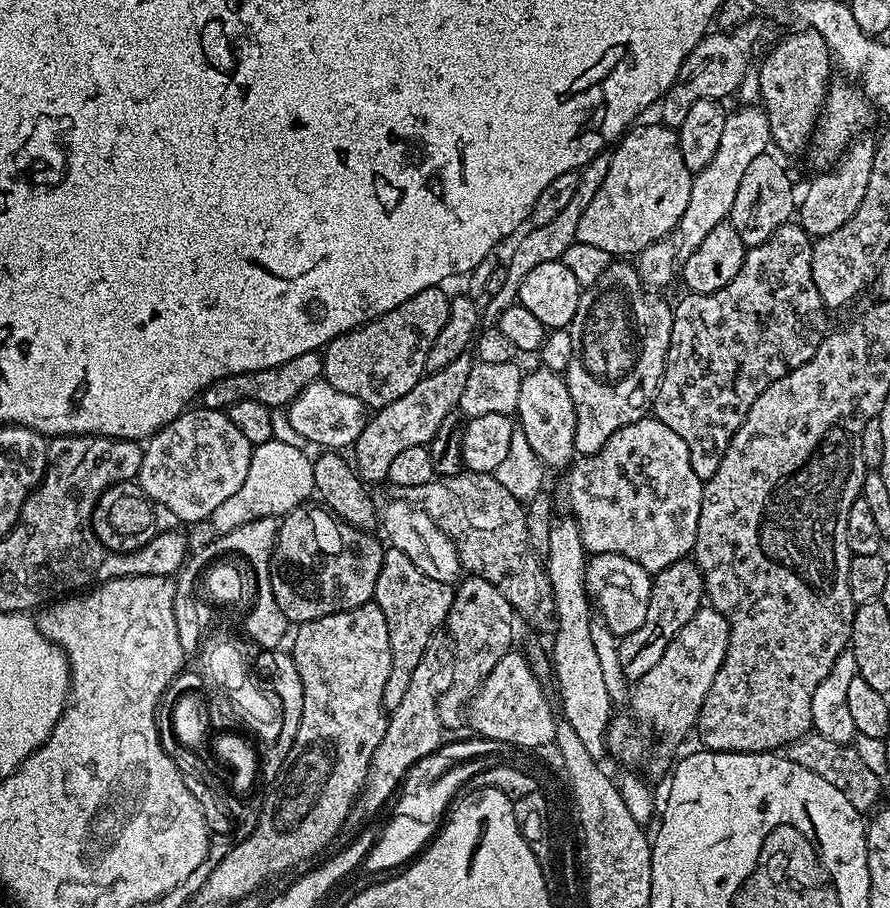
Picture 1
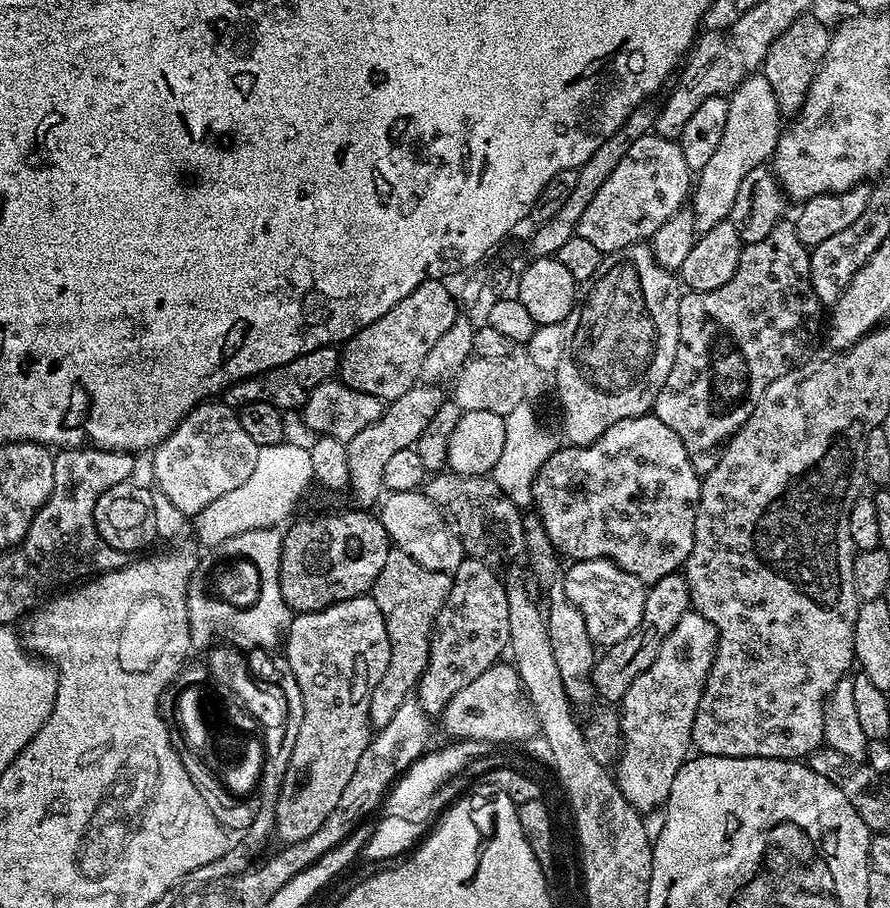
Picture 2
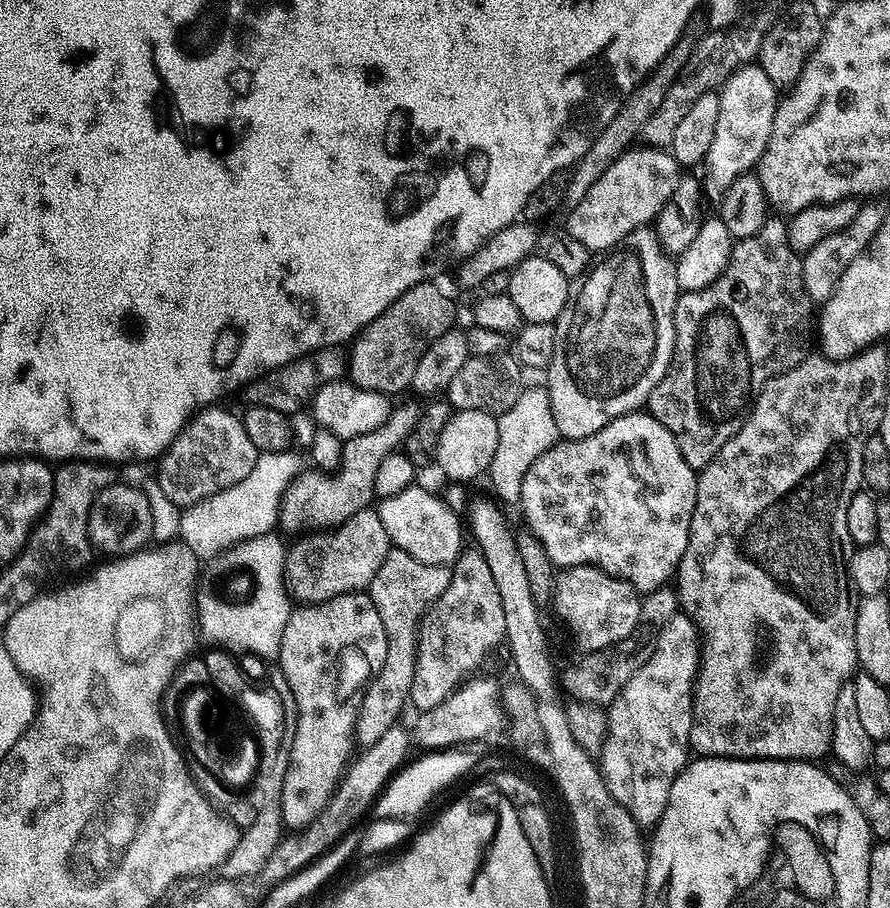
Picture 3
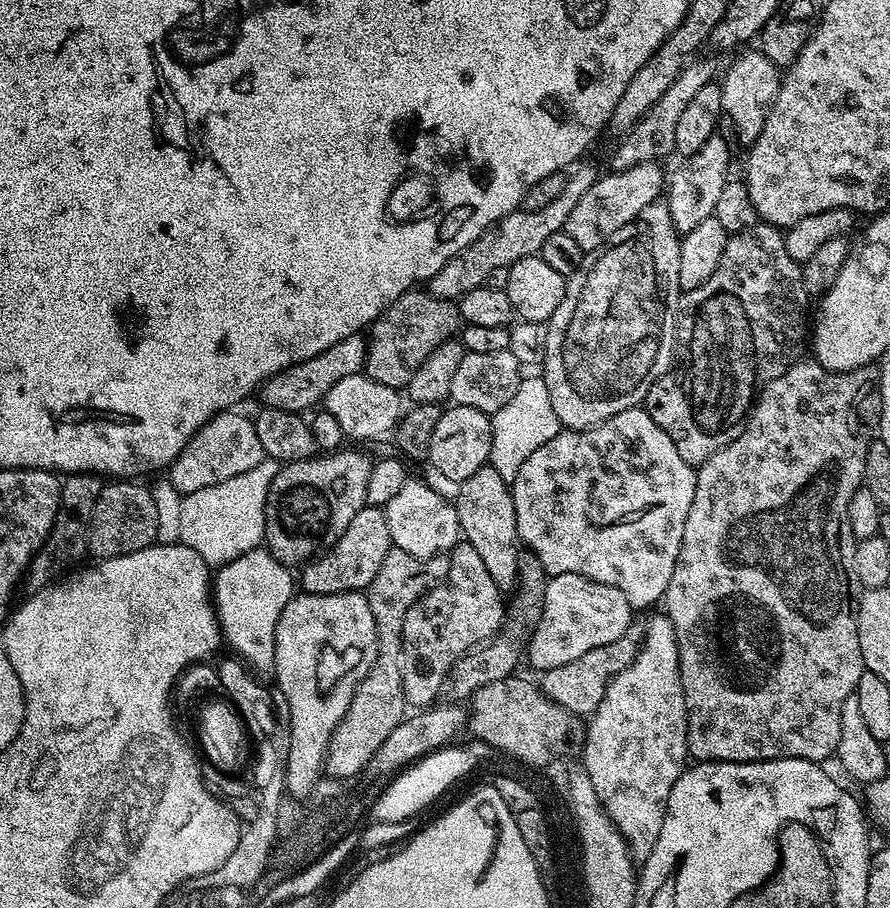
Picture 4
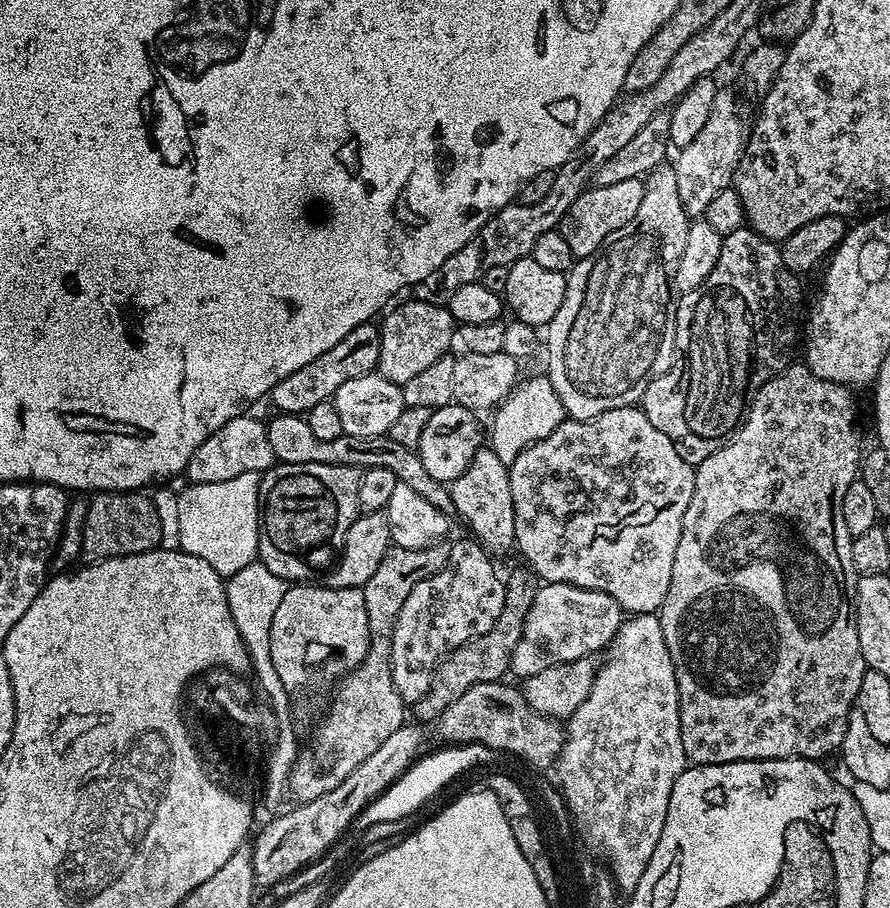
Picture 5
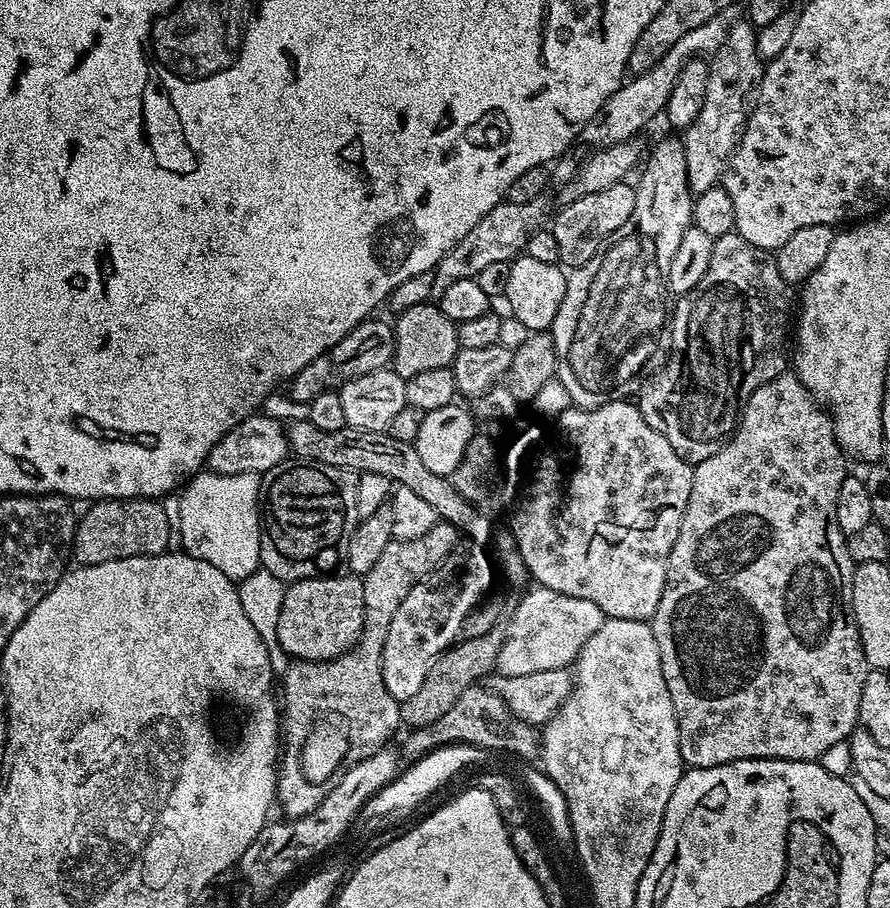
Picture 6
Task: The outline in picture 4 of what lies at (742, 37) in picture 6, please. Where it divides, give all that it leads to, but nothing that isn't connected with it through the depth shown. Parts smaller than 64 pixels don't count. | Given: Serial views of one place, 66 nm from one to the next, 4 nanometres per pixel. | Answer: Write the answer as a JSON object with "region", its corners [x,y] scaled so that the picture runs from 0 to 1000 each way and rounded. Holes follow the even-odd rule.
{"region":[[[801,148],[787,165],[778,172],[767,173],[763,177],[764,182],[753,189],[748,198],[748,224],[761,256],[767,258],[780,253],[780,249],[785,249],[793,240],[802,237],[807,217],[820,197],[818,180],[821,176],[817,156],[809,148]]]}

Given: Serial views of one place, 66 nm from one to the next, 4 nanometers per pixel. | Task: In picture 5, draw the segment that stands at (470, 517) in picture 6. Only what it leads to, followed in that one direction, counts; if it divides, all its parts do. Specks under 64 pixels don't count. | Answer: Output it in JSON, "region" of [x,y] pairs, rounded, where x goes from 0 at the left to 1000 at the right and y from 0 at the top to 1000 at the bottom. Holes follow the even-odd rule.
{"region":[[[316,454],[307,457],[307,463],[300,464],[301,481],[303,482],[303,493],[306,501],[313,510],[317,511],[383,511],[384,513],[394,513],[394,515],[408,518],[410,515],[419,515],[420,513],[434,513],[434,518],[443,518],[446,530],[451,533],[460,533],[462,537],[474,544],[474,548],[479,548],[479,553],[487,554],[492,557],[492,562],[507,565],[509,563],[507,544],[504,534],[498,533],[492,526],[483,526],[483,522],[479,522],[479,513],[474,513],[474,504],[471,497],[466,492],[457,493],[449,485],[444,485],[444,479],[434,480],[389,480],[384,479],[370,486],[358,483],[356,479],[348,474],[345,461],[340,457],[329,456],[326,454]]]}

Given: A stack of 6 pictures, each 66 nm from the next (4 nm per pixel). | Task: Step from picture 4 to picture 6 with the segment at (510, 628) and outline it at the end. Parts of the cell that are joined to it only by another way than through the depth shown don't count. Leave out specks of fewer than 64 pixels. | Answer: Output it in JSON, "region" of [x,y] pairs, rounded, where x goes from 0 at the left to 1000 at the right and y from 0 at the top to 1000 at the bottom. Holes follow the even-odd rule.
{"region":[[[558,689],[546,694],[546,698],[521,705],[518,709],[511,709],[509,714],[500,716],[485,729],[483,738],[479,738],[474,757],[463,768],[448,772],[451,798],[460,803],[482,800],[483,795],[497,790],[524,759],[538,754],[545,747],[554,743],[560,729],[560,716],[564,716],[567,699],[567,693]]]}

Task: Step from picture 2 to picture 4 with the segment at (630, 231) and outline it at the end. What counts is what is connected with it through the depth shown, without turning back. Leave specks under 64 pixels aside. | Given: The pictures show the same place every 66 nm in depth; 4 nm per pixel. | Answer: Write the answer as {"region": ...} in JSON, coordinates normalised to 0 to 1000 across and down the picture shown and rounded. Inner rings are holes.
{"region":[[[740,180],[718,181],[708,187],[698,189],[684,188],[670,197],[658,214],[649,219],[645,231],[640,232],[638,243],[633,254],[649,267],[655,278],[670,278],[699,249],[710,246],[715,238],[728,225],[736,225],[743,219],[748,207],[748,189],[742,186]]]}

